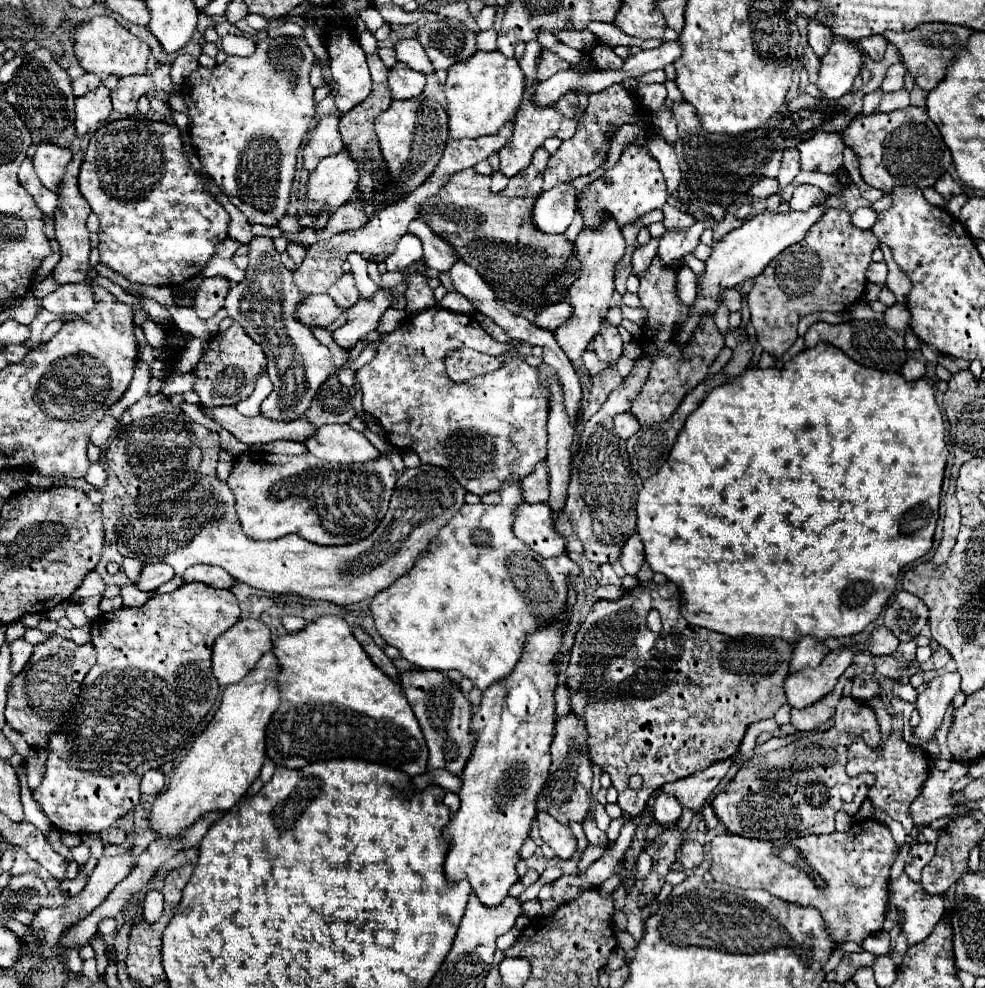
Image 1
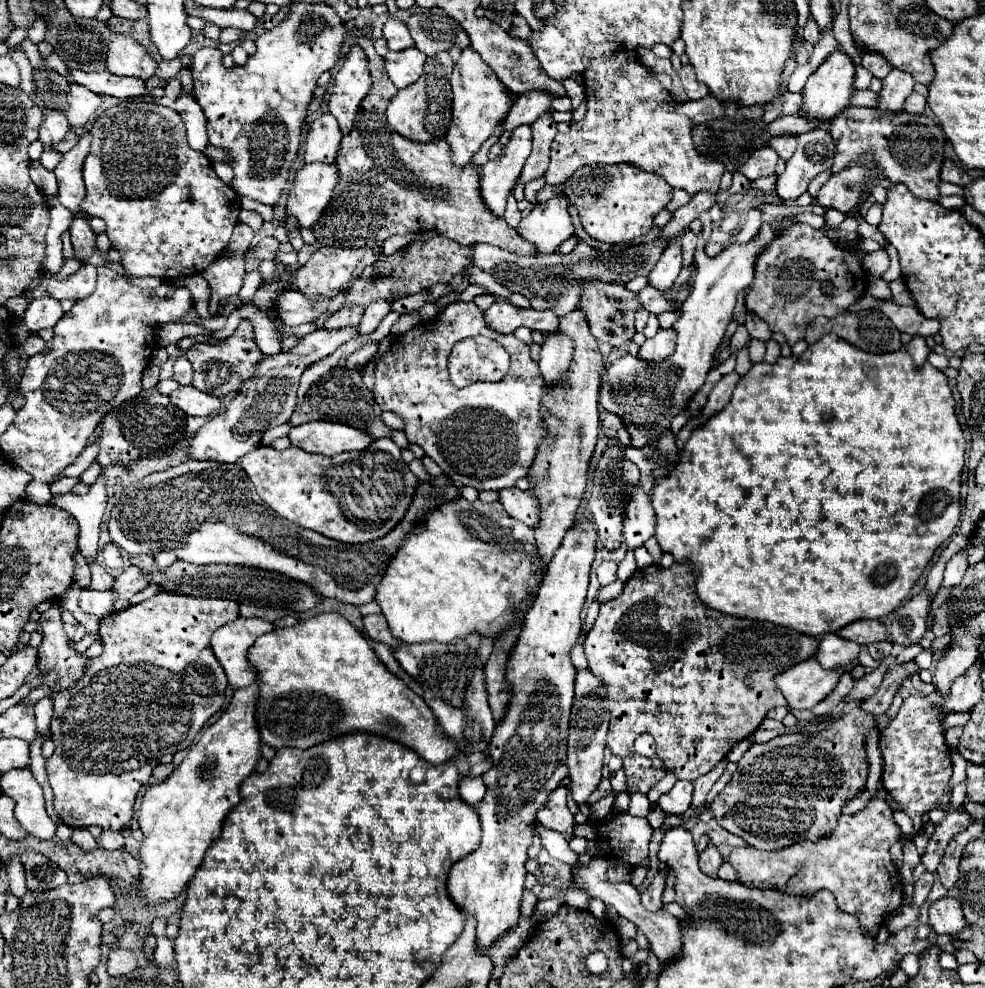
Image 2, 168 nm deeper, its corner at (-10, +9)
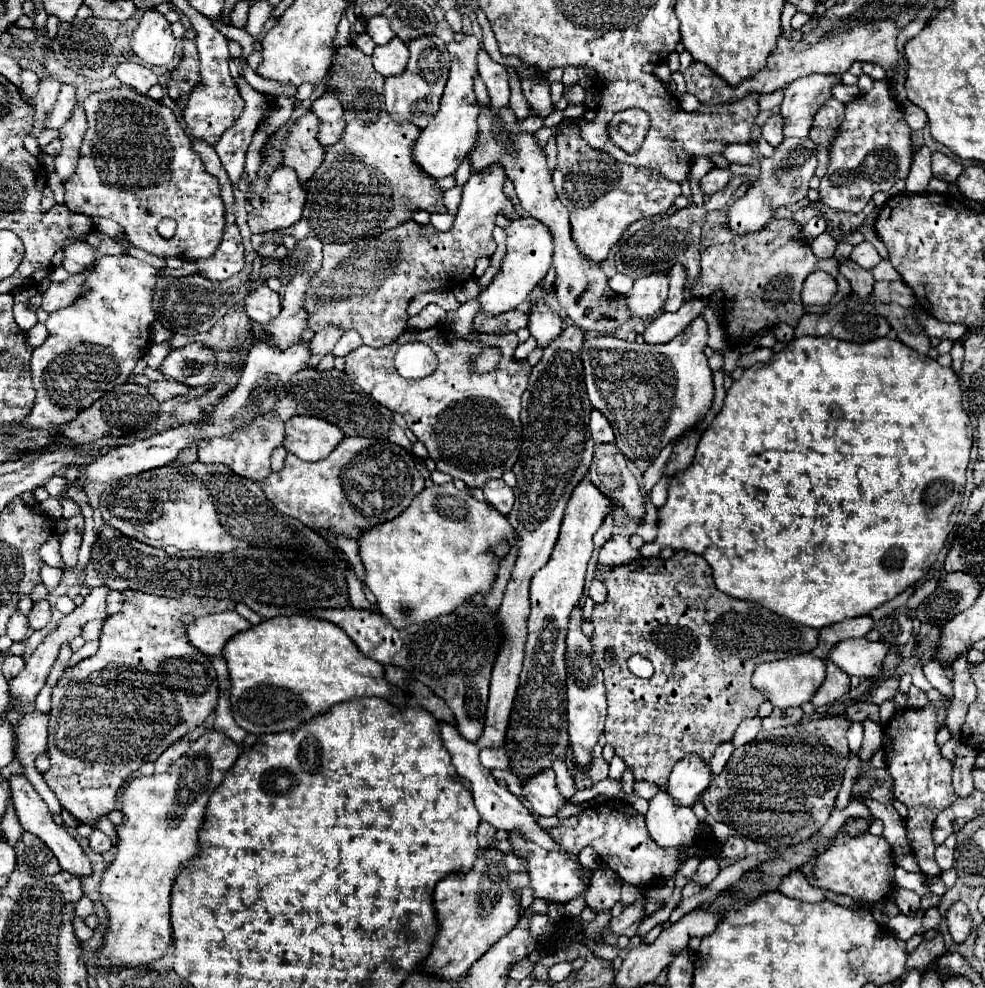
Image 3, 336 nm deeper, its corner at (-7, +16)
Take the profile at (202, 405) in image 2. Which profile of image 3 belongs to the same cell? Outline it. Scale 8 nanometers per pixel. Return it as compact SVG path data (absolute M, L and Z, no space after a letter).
M176 380L150 382L146 388L148 388L148 392L150 392L156 400L160 400L160 402L170 400L170 398L174 398L174 396L184 396L184 394L188 394L188 386L184 386L184 384L176 382Z

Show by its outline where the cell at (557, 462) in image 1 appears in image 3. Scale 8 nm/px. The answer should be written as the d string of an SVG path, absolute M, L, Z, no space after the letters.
M532 300L528 308L528 316L530 316L528 330L536 338L538 346L546 348L562 334L562 320L558 312L554 312L544 300Z

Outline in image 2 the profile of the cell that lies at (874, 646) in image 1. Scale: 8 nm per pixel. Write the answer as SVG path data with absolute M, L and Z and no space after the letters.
M871 619L853 621L853 623L849 623L847 627L843 627L841 631L837 631L837 635L845 637L845 639L851 639L851 641L855 641L855 643L859 643L859 645L869 645L869 643L877 643L877 641L887 641L887 633L885 633L883 623L871 621Z

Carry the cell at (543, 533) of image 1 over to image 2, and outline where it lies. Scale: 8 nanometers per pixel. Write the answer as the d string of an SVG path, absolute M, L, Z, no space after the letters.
M509 487L509 489L503 489L499 493L499 501L513 519L517 519L517 521L521 521L521 523L525 523L533 529L541 523L541 519L539 519L539 511L541 511L539 499L535 495L531 495L529 491Z

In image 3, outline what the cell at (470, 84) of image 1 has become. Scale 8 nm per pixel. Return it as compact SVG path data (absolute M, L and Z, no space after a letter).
M466 36L462 42L448 44L452 66L450 66L448 84L446 84L442 100L440 100L438 114L426 128L422 128L418 140L414 140L412 160L418 164L418 168L422 168L422 172L426 172L434 180L452 176L458 170L458 166L462 164L462 160L466 158L470 146L476 142L476 132L478 132L476 120L478 120L480 104L474 96L472 80L478 72L476 70L478 50L480 50L480 42L474 36Z

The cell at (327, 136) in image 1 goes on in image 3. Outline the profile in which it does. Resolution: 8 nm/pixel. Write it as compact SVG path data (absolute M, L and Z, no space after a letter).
M308 110L300 114L288 128L286 142L280 148L282 152L280 166L294 170L300 184L306 184L324 160L324 148L316 140L316 132L318 118Z

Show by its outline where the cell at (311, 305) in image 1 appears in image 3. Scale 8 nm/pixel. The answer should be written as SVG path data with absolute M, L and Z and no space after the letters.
M266 284L252 290L244 300L244 310L250 320L268 324L280 312L280 298Z

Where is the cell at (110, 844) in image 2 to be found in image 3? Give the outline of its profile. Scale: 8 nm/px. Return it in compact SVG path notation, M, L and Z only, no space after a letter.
M94 830L88 840L90 840L90 850L96 852L96 854L104 854L104 852L108 852L112 848L110 838L104 832L100 832L100 830Z

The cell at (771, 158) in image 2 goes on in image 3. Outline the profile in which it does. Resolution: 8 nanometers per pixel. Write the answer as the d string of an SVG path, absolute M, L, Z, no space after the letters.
M732 144L730 148L726 148L726 152L722 152L722 156L730 162L730 164L752 164L756 154L754 154L754 146L742 146L742 144Z

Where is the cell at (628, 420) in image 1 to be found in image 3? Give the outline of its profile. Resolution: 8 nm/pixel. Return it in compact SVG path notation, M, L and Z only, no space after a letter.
M592 410L592 418L590 418L590 432L596 444L604 444L604 442L614 442L614 432L610 428L610 422L602 416L602 412Z

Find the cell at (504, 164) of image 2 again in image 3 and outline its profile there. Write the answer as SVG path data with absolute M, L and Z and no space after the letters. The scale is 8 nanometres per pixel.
M494 166L488 174L472 174L466 186L462 188L462 204L454 218L454 224L446 232L438 232L432 224L418 224L414 220L406 220L400 226L382 232L380 236L372 236L360 242L348 244L324 244L324 262L316 278L310 280L310 292L306 292L306 312L308 326L306 330L320 332L326 326L338 326L344 332L356 330L364 344L372 348L380 348L392 344L406 328L408 304L414 296L432 290L452 290L474 276L474 262L480 256L492 256L496 250L496 242L492 238L494 222L500 208L512 210L512 204L502 192L502 184L506 182L506 174L500 166Z

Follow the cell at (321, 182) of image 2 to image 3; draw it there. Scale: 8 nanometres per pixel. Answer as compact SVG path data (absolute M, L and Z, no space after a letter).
M276 168L268 176L266 190L262 192L262 208L248 214L252 234L284 230L296 224L302 216L306 190L290 168Z

